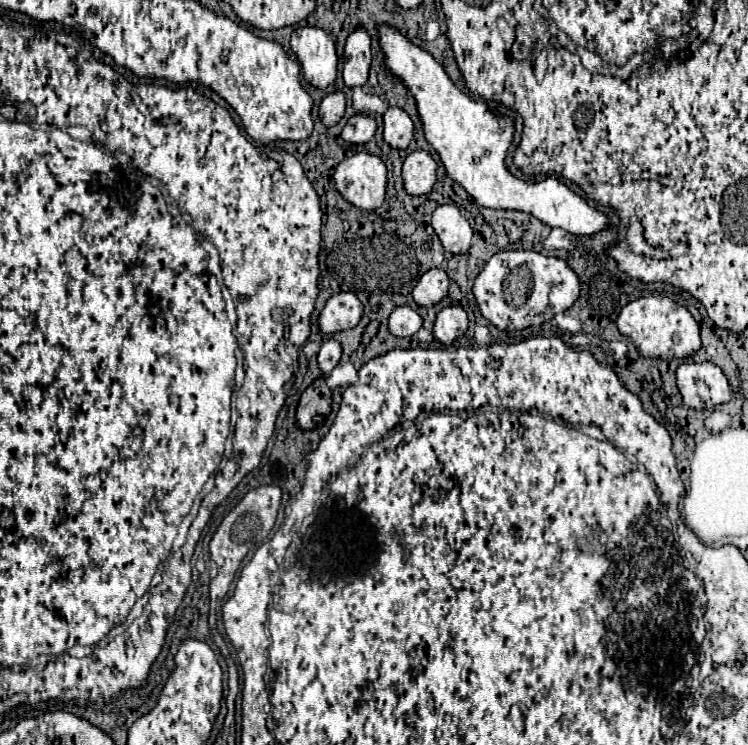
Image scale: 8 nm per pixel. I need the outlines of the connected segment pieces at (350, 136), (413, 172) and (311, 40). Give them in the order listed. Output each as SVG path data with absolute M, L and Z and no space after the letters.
M352 115L346 121L340 137L352 145L364 145L372 139L374 133L376 133L376 121L370 115Z
M412 151L402 163L404 191L408 195L424 195L436 183L436 161L426 151Z
M298 27L292 31L290 49L296 53L304 79L312 87L326 89L334 83L338 55L326 31L318 27Z

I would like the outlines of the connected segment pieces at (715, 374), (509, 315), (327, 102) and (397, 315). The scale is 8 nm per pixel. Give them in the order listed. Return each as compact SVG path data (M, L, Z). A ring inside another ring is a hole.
M682 363L676 377L682 399L692 409L712 409L732 397L728 379L714 363Z
M500 251L478 273L472 295L490 325L500 331L522 331L570 309L580 295L580 283L566 261L558 257L546 257L536 251Z
M334 91L334 93L328 93L320 107L318 107L318 117L322 121L322 125L326 127L332 127L336 125L342 117L344 117L344 109L346 109L346 99L344 99L344 93L340 91Z
M394 307L388 317L388 331L396 337L412 337L422 327L422 317L410 307Z

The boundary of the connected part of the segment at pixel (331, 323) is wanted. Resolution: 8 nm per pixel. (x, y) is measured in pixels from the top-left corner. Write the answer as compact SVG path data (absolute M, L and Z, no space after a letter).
M354 293L332 295L318 315L318 327L324 335L332 335L358 325L362 317L362 303Z

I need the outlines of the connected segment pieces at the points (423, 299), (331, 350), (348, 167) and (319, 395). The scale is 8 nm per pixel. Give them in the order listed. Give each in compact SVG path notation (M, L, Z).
M438 267L426 271L412 291L412 297L420 307L434 307L446 295L448 295L448 275L444 269Z
M334 339L326 341L326 343L320 347L320 351L318 351L318 367L320 367L320 371L322 371L324 375L330 375L330 371L338 365L340 357L342 357L342 347L340 347L340 343L334 341Z
M358 151L346 157L334 171L336 191L356 209L374 211L384 203L386 193L386 165L366 153Z
M318 377L302 395L296 407L296 425L300 429L314 429L314 417L326 417L332 407L332 393L324 377Z

